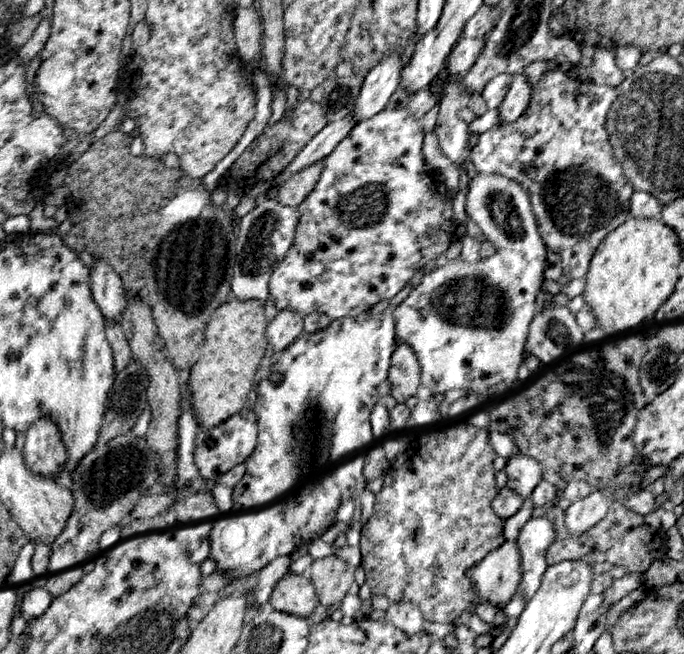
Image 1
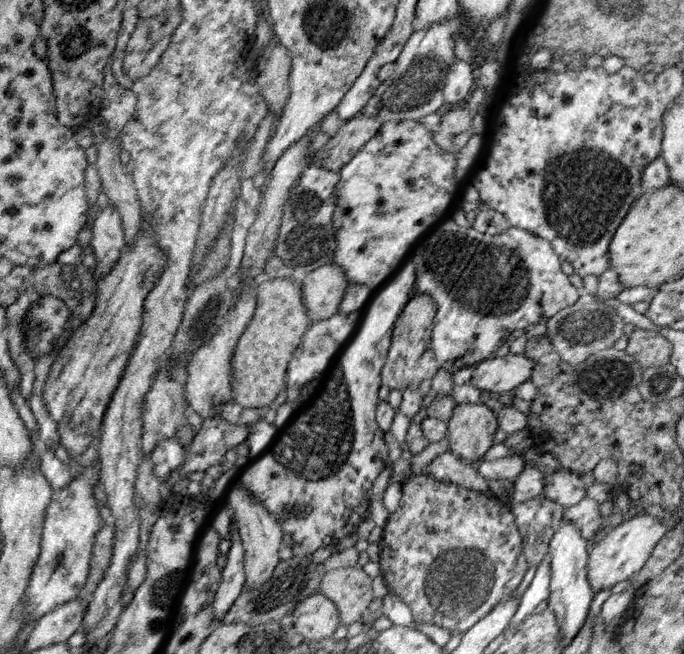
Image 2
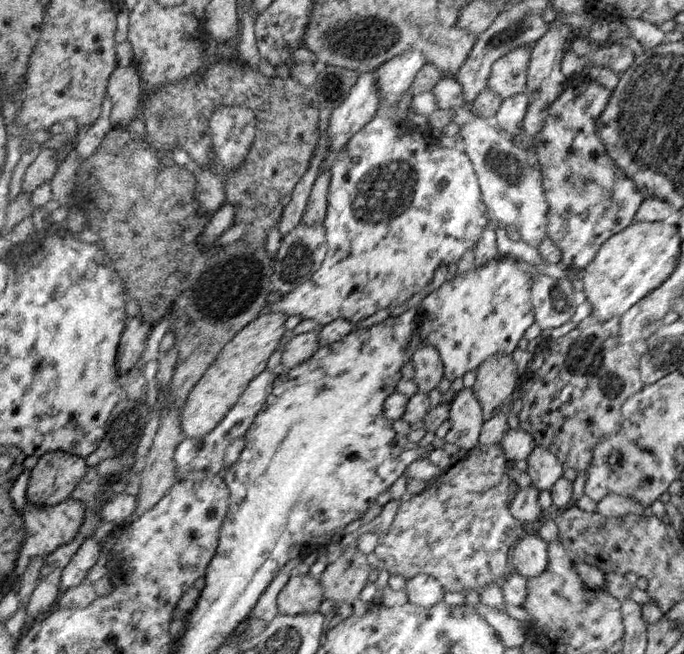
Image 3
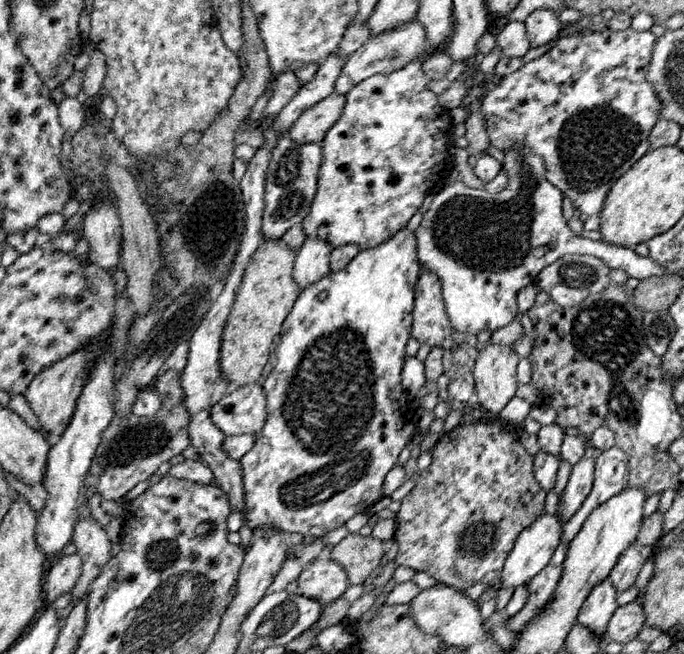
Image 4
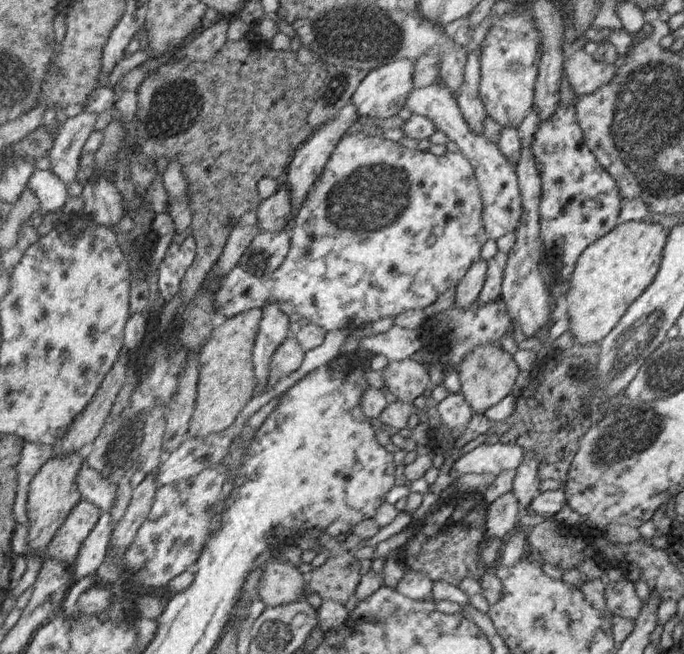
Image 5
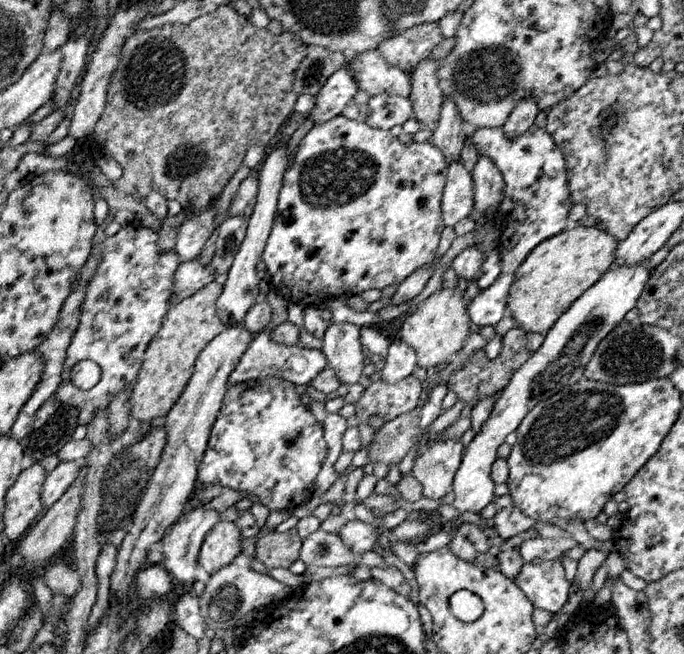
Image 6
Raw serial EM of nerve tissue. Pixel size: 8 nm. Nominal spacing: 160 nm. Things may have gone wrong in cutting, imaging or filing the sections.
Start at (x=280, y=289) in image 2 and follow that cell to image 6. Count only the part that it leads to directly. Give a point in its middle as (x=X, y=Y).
(x=169, y=365)

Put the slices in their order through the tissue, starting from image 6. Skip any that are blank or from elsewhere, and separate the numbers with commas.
6, 5, 3, 1, 4, 2

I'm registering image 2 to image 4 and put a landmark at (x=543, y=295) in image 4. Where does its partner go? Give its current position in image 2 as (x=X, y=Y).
(x=535, y=340)

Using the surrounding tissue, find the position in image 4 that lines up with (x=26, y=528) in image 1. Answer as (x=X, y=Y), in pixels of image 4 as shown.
(x=39, y=498)

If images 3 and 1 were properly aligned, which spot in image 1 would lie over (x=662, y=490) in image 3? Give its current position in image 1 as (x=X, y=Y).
(x=646, y=497)

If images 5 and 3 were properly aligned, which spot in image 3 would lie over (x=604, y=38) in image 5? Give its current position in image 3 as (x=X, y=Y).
(x=611, y=39)

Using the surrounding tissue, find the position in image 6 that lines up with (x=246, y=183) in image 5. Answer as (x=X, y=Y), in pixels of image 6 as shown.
(x=229, y=151)

